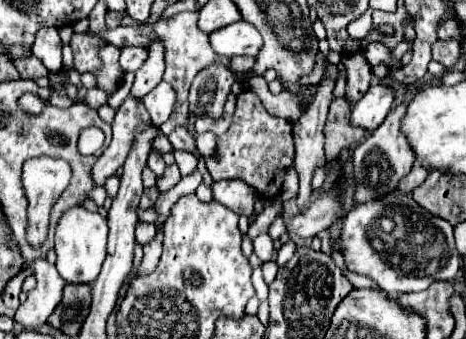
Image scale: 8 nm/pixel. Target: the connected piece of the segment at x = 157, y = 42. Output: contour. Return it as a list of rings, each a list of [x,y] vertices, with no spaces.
[[[154,39],[148,45],[148,59],[136,71],[136,79],[130,93],[136,99],[142,99],[148,91],[152,91],[162,81],[162,75],[164,75],[164,43],[162,39]]]

